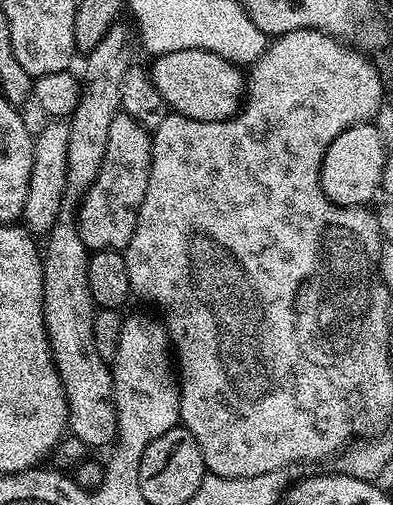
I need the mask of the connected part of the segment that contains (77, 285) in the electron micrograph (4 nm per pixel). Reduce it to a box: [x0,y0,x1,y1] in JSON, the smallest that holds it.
[42,20,137,448]

